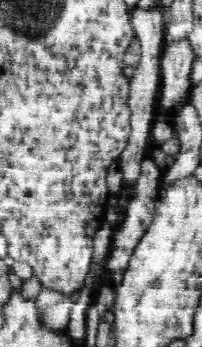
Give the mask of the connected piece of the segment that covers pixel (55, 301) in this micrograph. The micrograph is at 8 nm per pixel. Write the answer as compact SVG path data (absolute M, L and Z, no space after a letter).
M49 287L43 289L38 295L38 305L43 311L43 318L49 327L54 329L65 329L72 313L72 307L80 299L82 287L70 294L52 290Z

